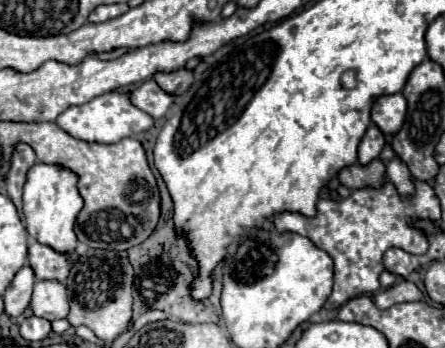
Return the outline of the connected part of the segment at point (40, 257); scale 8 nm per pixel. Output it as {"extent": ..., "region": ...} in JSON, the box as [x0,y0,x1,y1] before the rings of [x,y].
{"extent":[29,239,77,283],"region":[[[33,239],[29,241],[29,265],[37,279],[55,279],[63,283],[71,271],[71,265],[75,263],[75,257],[77,253],[61,255],[47,245],[39,245]]]}

